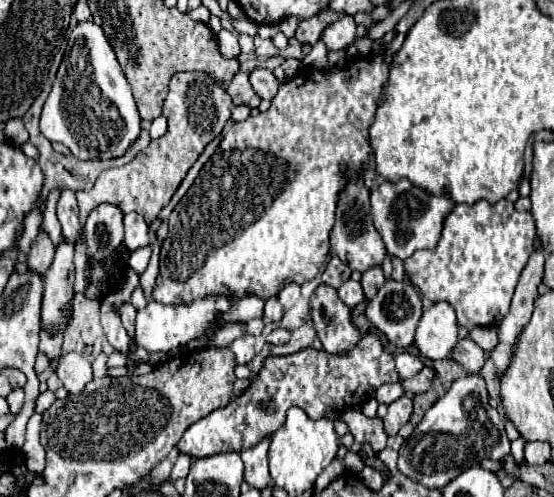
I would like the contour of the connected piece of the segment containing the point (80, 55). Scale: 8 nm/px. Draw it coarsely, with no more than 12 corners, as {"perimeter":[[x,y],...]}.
{"perimeter":[[104,28],[70,34],[40,132],[80,160],[140,134]]}

